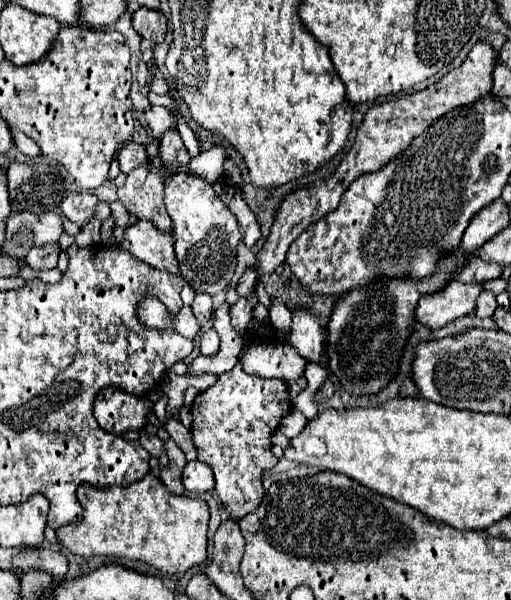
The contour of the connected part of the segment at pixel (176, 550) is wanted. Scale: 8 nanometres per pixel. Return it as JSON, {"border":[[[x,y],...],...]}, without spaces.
{"border":[[[153,472],[127,488],[93,488],[81,484],[77,488],[77,500],[83,508],[81,522],[57,530],[57,540],[73,554],[141,560],[173,578],[183,576],[191,566],[207,558],[207,504],[199,498],[171,494]]]}

